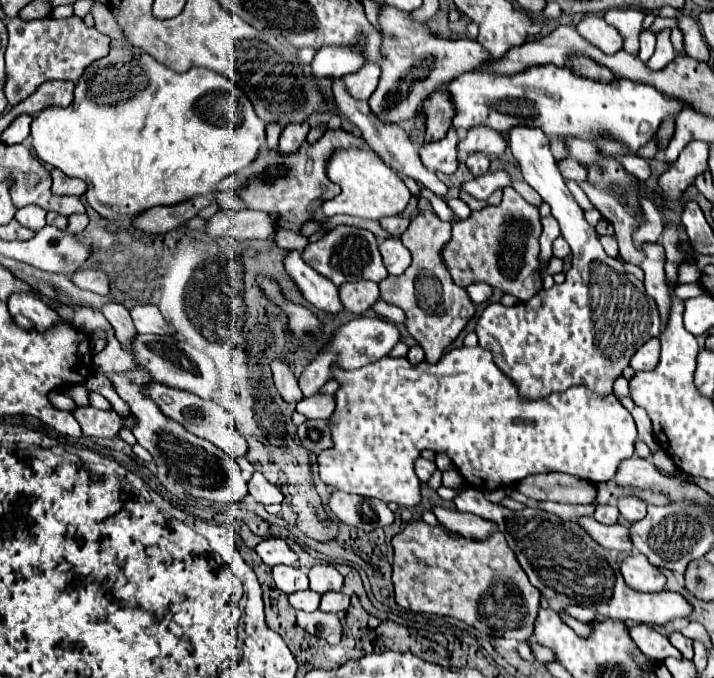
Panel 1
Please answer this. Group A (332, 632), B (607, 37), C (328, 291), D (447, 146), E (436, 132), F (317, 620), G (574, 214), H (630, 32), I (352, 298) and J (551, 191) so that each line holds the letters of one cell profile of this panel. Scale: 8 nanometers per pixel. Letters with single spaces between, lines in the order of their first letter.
A F
B
C
D
E
G J
H
I

